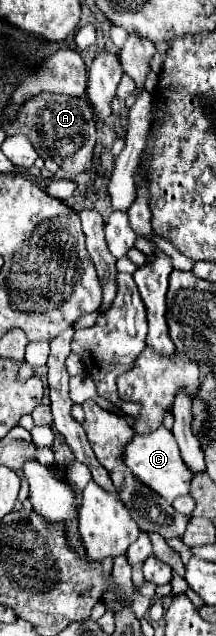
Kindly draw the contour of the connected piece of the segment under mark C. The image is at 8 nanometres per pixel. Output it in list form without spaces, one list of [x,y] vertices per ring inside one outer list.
[[[163,425],[151,433],[135,435],[133,441],[125,447],[125,463],[137,479],[141,479],[145,485],[149,485],[155,493],[159,493],[171,503],[177,497],[189,493],[191,479],[195,477],[193,471],[187,471],[187,465],[183,463],[183,457],[179,455],[179,447],[175,443],[173,433]]]

